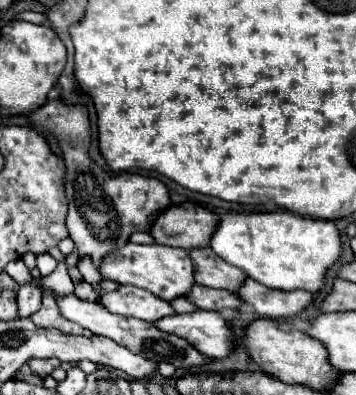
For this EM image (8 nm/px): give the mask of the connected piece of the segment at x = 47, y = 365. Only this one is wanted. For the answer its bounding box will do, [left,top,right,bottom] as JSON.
[29,358,61,378]

